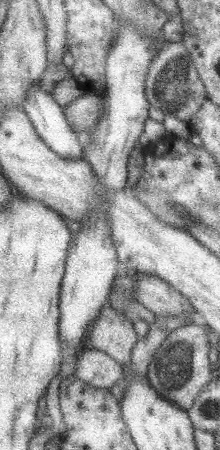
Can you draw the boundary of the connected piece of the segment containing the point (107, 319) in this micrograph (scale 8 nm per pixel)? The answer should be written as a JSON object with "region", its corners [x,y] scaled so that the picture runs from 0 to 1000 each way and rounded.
{"region":[[[482,682],[405,736],[391,769],[459,778],[559,811],[605,804],[618,767],[636,760],[614,716],[514,682]]]}

